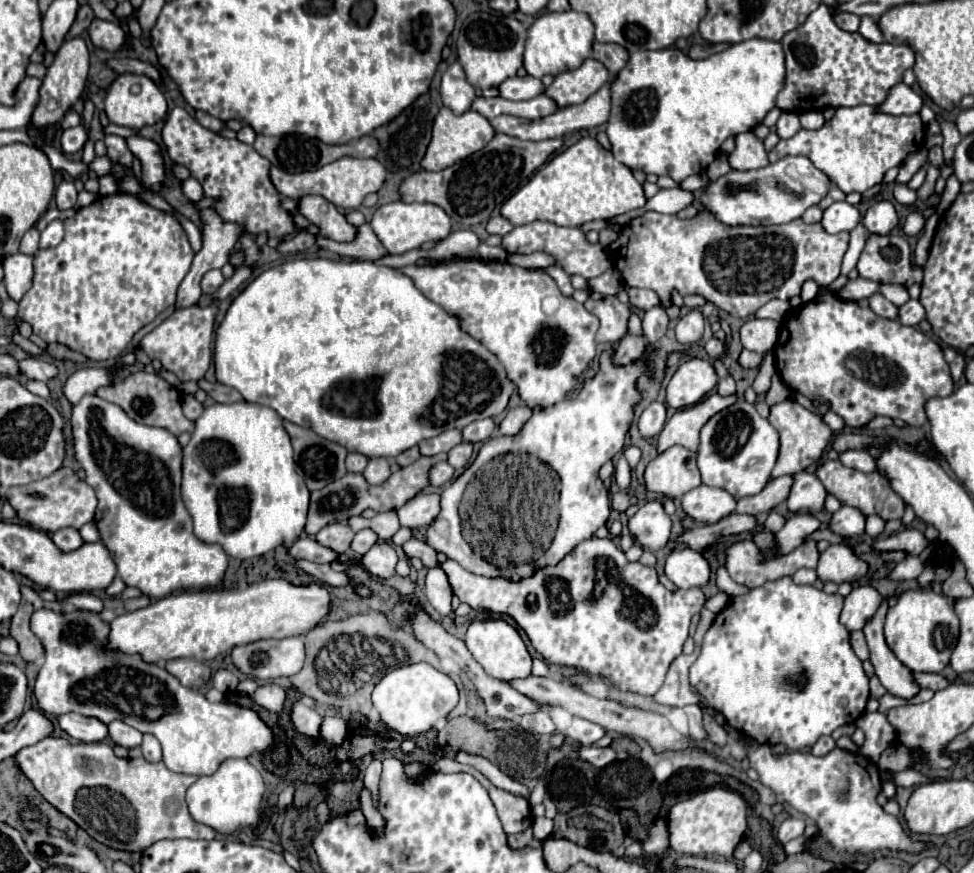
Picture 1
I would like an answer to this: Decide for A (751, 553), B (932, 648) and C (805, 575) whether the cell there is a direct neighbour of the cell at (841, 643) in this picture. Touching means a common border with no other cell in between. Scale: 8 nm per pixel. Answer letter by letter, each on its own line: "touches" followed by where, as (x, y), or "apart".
A: touches (769, 581)
B: apart
C: touches (800, 584)

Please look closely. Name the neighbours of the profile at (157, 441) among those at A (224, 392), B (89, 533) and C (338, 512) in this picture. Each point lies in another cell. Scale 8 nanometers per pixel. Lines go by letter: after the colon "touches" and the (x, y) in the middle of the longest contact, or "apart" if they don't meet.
A: apart
B: touches (97, 529)
C: apart

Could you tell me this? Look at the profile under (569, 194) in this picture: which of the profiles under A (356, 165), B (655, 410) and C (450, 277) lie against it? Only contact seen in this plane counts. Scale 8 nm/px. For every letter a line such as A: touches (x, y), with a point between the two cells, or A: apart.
A: apart
B: apart
C: apart

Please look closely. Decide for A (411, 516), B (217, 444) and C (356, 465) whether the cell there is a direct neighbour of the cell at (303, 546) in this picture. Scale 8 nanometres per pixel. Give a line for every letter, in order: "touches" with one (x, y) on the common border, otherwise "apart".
A: apart
B: touches (295, 541)
C: apart

